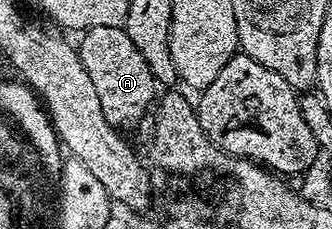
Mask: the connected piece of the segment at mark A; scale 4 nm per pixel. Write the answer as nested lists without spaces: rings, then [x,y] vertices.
[[[123,26],[89,27],[79,36],[79,39],[78,50],[81,63],[85,66],[90,79],[94,81],[95,92],[98,93],[99,100],[102,101],[102,113],[106,113],[106,121],[110,121],[110,125],[114,128],[125,129],[124,127],[134,126],[144,114],[145,118],[149,114],[150,108],[157,102],[158,84],[150,73],[150,65],[146,65],[146,57],[142,57],[142,53],[138,53],[137,46],[134,45],[134,41],[130,41]]]

